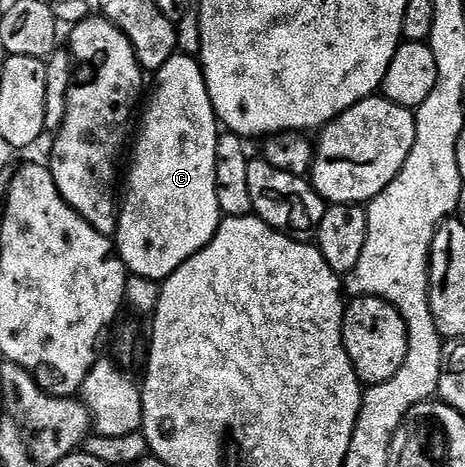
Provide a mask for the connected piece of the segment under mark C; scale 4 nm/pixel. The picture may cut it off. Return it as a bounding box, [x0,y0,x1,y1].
[114,62,222,284]

